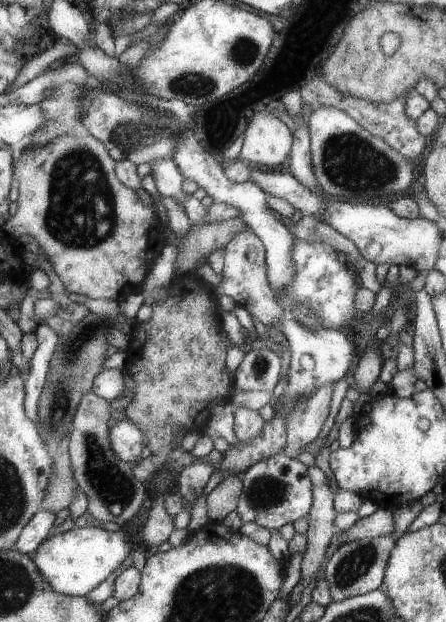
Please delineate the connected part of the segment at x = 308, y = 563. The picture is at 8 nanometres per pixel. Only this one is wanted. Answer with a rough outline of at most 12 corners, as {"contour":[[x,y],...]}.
{"contour":[[307,467],[312,503],[299,577],[305,585],[321,569],[336,533],[333,493],[325,473]]}

